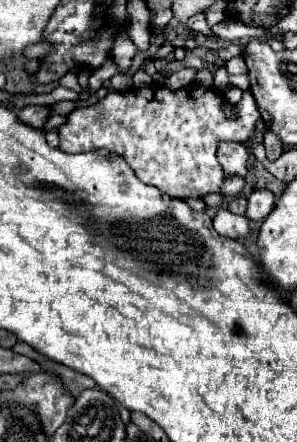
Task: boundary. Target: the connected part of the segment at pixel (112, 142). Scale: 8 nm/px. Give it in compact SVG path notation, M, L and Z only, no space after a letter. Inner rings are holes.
M157 85L131 89L127 93L111 91L97 103L87 107L77 107L67 115L67 121L59 127L59 149L65 153L87 153L95 149L113 151L131 165L131 169L141 181L157 187L169 197L183 199L183 201L189 197L203 199L209 193L221 191L225 181L223 167L215 157L217 143L221 139L249 141L253 139L253 135L247 135L247 133L257 133L257 121L261 119L261 113L257 109L257 101L253 93L245 91L243 99L237 105L233 105L233 111L237 117L233 119L227 117L225 97L217 89L203 87L203 85L193 85L189 89L177 89L177 91L171 91L167 87L157 87Z

